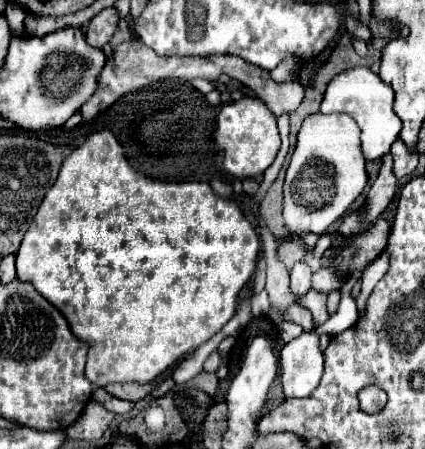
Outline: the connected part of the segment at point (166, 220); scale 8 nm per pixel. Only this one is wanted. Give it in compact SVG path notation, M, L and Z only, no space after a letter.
M104 129L104 131L92 133L80 147L76 147L64 159L56 183L46 193L36 217L32 219L28 231L24 233L24 239L16 253L16 271L20 281L30 281L38 289L38 293L42 293L42 297L46 297L54 307L58 307L60 313L66 317L72 333L90 345L88 361L86 361L86 377L96 387L104 387L108 383L132 383L132 381L148 383L166 367L176 363L182 355L198 349L212 335L216 335L234 315L238 293L252 277L258 255L260 255L260 237L236 201L216 195L212 187L204 181L162 183L162 181L148 179L146 175L134 171L128 165L122 153L122 147L112 135L112 131Z

